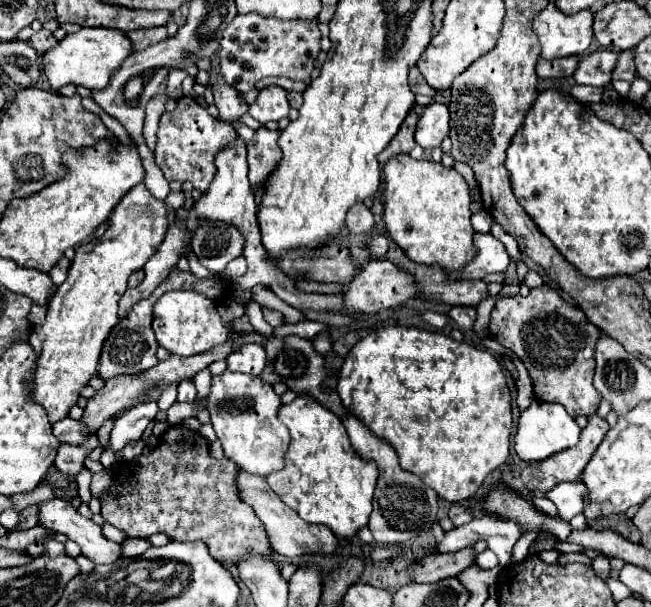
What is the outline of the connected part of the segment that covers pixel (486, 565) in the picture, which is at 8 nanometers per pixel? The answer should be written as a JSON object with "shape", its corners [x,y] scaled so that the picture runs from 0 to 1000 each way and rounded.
{"shape":[[[747,904],[743,911],[734,911],[734,914],[731,914],[731,931],[734,931],[737,937],[756,937],[756,934],[765,931],[765,924],[762,924],[762,914],[759,914],[753,904]]]}

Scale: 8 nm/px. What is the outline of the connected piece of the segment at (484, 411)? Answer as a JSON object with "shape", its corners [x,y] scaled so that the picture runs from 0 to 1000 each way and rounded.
{"shape":[[[614,535],[575,542],[528,588],[516,644],[535,680],[608,740],[621,776],[642,783],[673,819],[691,829],[725,819],[747,783],[780,756],[786,713],[783,641],[765,591],[748,577],[697,562],[674,545]]]}

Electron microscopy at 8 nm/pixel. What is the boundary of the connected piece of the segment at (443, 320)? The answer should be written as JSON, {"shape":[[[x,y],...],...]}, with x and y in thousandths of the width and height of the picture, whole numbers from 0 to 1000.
{"shape":[[[653,512],[648,526],[670,540],[680,540],[688,529],[684,519],[664,512]]]}

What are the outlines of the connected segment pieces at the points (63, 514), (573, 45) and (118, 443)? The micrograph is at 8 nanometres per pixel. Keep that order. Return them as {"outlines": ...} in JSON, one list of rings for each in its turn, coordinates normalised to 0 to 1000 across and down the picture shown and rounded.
{"outlines":[[[[80,822],[65,829],[61,862],[117,891],[126,901],[126,914],[144,928],[169,931],[187,918],[187,898],[166,891],[157,881],[157,868],[141,855],[126,852],[108,825]]],[[[845,5],[836,18],[829,18],[820,28],[820,54],[833,74],[833,94],[857,97],[857,94],[894,91],[909,71],[909,35],[912,35],[912,25],[903,15],[882,25],[866,25],[851,5]]],[[[224,661],[218,667],[200,671],[187,677],[187,687],[178,690],[175,707],[169,713],[169,740],[175,746],[181,746],[190,733],[197,733],[200,727],[212,727],[218,723],[221,707],[227,703],[230,694],[237,694],[243,680],[243,667],[240,661]]]]}

